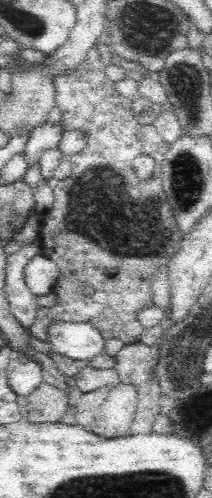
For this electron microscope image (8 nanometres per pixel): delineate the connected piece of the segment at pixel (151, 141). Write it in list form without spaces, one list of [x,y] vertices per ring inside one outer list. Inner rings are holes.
[[[92,46],[88,49],[88,53],[82,65],[78,67],[72,75],[68,77],[60,77],[56,79],[56,106],[61,111],[63,115],[61,127],[63,130],[75,130],[84,137],[84,147],[80,153],[70,158],[71,160],[71,172],[68,174],[68,177],[65,177],[61,180],[50,180],[48,185],[49,188],[53,191],[53,204],[45,213],[42,214],[42,231],[40,233],[39,242],[41,248],[41,254],[46,256],[54,262],[60,270],[62,270],[62,275],[54,287],[54,293],[56,297],[56,305],[52,308],[40,307],[37,311],[36,319],[31,325],[32,334],[36,335],[41,341],[46,341],[46,336],[44,336],[44,331],[46,331],[45,325],[50,318],[60,318],[62,321],[75,321],[80,323],[87,323],[98,330],[98,334],[102,337],[102,340],[108,340],[112,338],[117,338],[124,346],[130,346],[136,344],[139,341],[141,335],[145,332],[143,326],[138,325],[136,321],[133,320],[133,315],[136,313],[136,306],[140,305],[140,302],[147,302],[152,300],[152,296],[149,293],[149,277],[152,275],[152,272],[155,272],[155,269],[162,263],[170,261],[173,255],[176,253],[176,250],[179,248],[179,243],[182,241],[179,231],[172,215],[172,210],[168,205],[167,199],[165,198],[165,191],[163,190],[162,180],[159,176],[160,167],[162,166],[162,161],[164,161],[165,154],[169,151],[170,147],[166,146],[166,143],[163,142],[163,138],[157,134],[155,126],[150,125],[139,125],[137,122],[136,116],[133,113],[133,99],[120,97],[117,93],[112,91],[112,84],[114,81],[110,80],[105,74],[106,66],[102,63],[98,48]],[[142,130],[144,132],[144,143],[137,143],[135,141],[135,133]],[[142,156],[150,157],[154,160],[154,171],[152,175],[148,176],[146,179],[140,178],[136,174],[136,168],[134,168],[134,161]],[[84,286],[90,286],[94,288],[94,293],[90,296],[86,296],[82,292]]]

